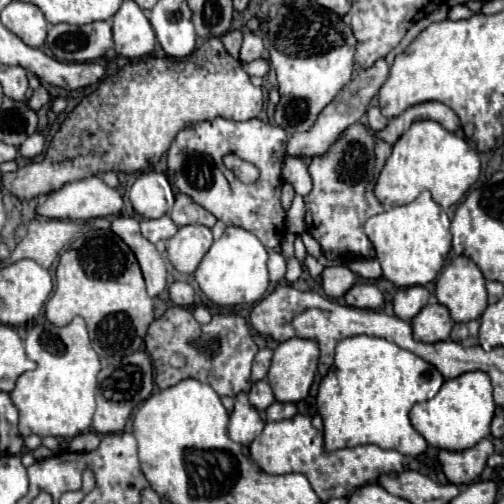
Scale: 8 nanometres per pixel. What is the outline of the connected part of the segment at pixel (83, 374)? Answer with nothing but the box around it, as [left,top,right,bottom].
[10,316,120,438]

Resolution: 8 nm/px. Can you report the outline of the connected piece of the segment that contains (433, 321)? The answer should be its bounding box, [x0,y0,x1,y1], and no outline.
[412,304,454,342]

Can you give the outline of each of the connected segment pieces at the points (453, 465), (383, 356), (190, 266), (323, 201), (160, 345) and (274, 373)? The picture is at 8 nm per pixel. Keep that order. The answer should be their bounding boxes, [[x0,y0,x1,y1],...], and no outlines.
[[438,438,494,486],[316,336,444,456],[168,224,212,274],[306,124,392,262],[144,306,258,398],[268,338,318,404]]

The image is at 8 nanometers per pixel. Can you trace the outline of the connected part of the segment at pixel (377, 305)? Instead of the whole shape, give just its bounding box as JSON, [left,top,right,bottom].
[344,282,386,310]

